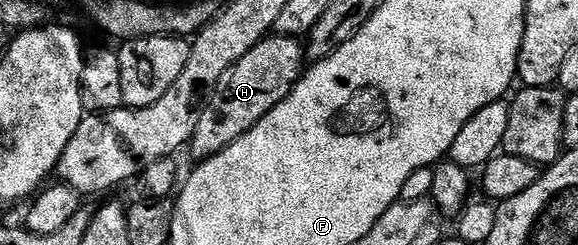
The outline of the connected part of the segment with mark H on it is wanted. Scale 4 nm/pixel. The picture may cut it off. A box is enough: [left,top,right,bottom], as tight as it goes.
[188,34,304,162]

